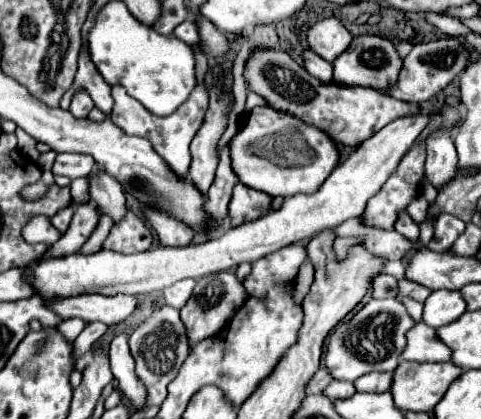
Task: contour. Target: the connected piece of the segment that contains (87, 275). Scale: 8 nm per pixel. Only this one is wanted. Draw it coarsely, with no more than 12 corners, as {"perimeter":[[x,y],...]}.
{"perimeter":[[429,115],[365,139],[311,195],[187,247],[33,267],[45,299],[159,293],[365,211]]}

